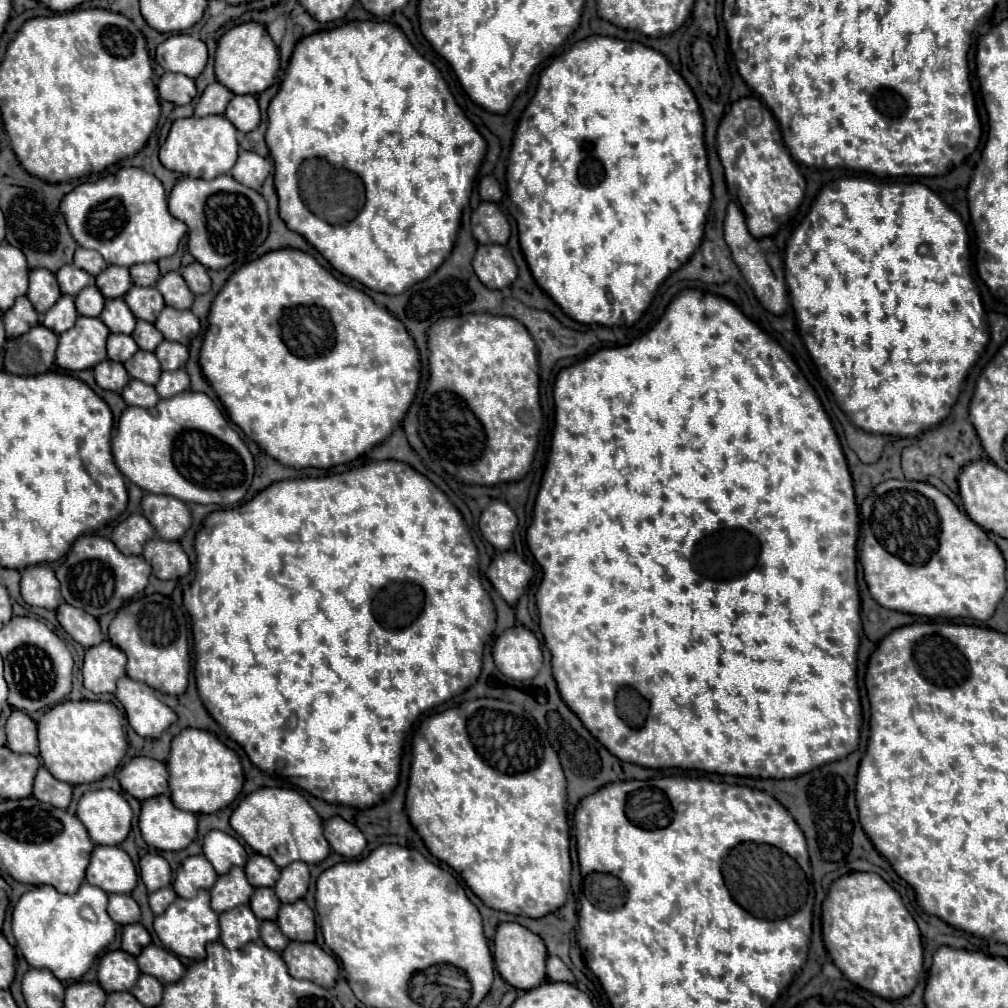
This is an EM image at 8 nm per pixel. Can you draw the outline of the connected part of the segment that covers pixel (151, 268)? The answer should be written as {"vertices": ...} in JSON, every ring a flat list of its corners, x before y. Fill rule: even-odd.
{"vertices":[[140,263,140,265,130,267,130,275,132,275,134,285,152,287,160,277,160,269,156,263]]}

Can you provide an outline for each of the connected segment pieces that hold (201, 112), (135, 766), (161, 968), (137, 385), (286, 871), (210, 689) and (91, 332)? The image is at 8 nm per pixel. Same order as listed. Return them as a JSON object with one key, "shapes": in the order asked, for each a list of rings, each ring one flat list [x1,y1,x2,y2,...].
{"shapes":[[[212,83,204,89,204,93,200,95,200,101,196,105,194,115,198,117,206,117,206,115,222,115,228,101,232,99,232,91,228,87,224,87,222,83]],[[134,757,118,771,118,781,122,789,138,801,168,795,168,769,152,757]],[[158,945,144,947,136,961,142,973,156,977,160,983,176,983,184,973,184,965,180,963,180,959]],[[130,379,130,383,122,391,122,397,128,405,138,405,138,407,148,407,148,409,152,409,160,401,156,389,138,379]],[[290,863,280,871,280,879,274,885,274,891,282,903,292,903,302,899,310,883,310,871,306,863]],[[385,460,385,461,370,461,362,466,355,467,343,473,324,475,324,477,302,477,302,479,288,479,288,481,278,481,272,483,268,489,260,491,258,495,254,495,250,499,250,503,244,503,240,507,232,507,232,509,220,509,210,513,204,519,202,531,196,533,194,539,194,547,196,551,195,577,194,583,183,594,184,607,188,609,190,617,192,617,192,635,194,635,194,653,196,653,196,685,198,685,198,693,202,703,206,705,206,709,210,711,210,715,222,725,222,729,228,733,228,737,232,737,236,743,240,743,244,747,244,751,248,753,250,761,264,773,268,775,280,775,284,779,288,779,292,785,310,791,310,795,324,799,328,803,342,803,342,805,350,805,350,807,372,807,380,801,384,801,390,791,394,791,399,782,401,769,401,761,404,753,402,751,402,743,406,743,406,736,409,736,412,750,412,732,406,733,412,723,418,719,420,713,430,711,432,707,448,701,450,697,466,691,480,675,480,667,482,667,482,653,484,653,484,643,486,639,492,635,494,627,496,627,496,611,494,611,494,603,490,599,490,595,486,593,486,589,482,587,480,581,480,569,478,569,478,551,476,545,466,529,466,523,460,515,460,511,452,505,452,501,446,497,446,493,442,493,428,477,424,477,422,473,418,473,414,467,410,467,408,463,402,461]],[[80,315,72,329,60,333,56,363,68,371,92,369,106,359,108,335,108,327,98,317]]]}

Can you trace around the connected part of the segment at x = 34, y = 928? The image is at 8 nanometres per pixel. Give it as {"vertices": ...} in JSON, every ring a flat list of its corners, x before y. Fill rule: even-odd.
{"vertices":[[84,883,74,895,64,895,50,885,36,887,34,891,24,893,14,907,12,933,16,945,24,953,30,967,50,969,60,981,68,981,68,979,76,981,90,969,96,955,106,945,110,945,116,935,116,923,108,919,106,905,108,905,108,895,102,889,92,887,90,883],[82,905,94,907,98,915,98,923,84,921,78,913,80,909,72,909]]}

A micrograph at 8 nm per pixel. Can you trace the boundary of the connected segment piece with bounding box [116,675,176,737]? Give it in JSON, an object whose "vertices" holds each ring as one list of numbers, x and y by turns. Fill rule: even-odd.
{"vertices":[[128,675,118,679,116,697,126,711,128,723,142,737,158,737,176,721,174,711,158,699,152,687,142,681,134,681]]}

